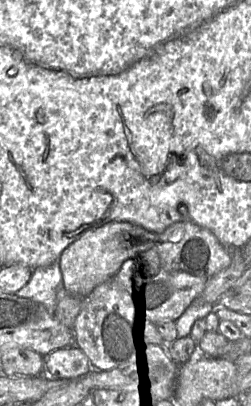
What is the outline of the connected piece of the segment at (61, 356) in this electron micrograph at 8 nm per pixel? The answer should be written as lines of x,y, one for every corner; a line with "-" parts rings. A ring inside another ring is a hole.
74,344
43,356
43,374
52,379
76,380
91,370
86,355

